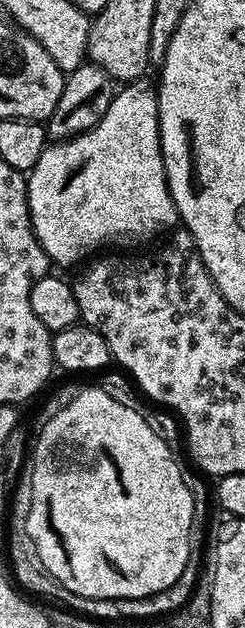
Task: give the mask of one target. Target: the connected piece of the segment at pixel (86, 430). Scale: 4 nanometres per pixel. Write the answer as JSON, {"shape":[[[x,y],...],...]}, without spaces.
{"shape":[[[83,389],[64,409],[59,409],[43,425],[39,438],[35,441],[35,450],[31,453],[29,466],[33,483],[33,499],[27,506],[27,534],[33,543],[37,543],[37,555],[41,563],[49,571],[56,582],[63,581],[66,592],[89,599],[141,599],[153,595],[157,591],[165,591],[165,587],[173,587],[177,579],[181,579],[181,571],[192,564],[191,529],[195,525],[193,515],[193,495],[187,486],[187,477],[181,466],[175,462],[175,453],[167,446],[167,441],[134,409],[123,401],[118,401],[111,393],[103,389]]]}

